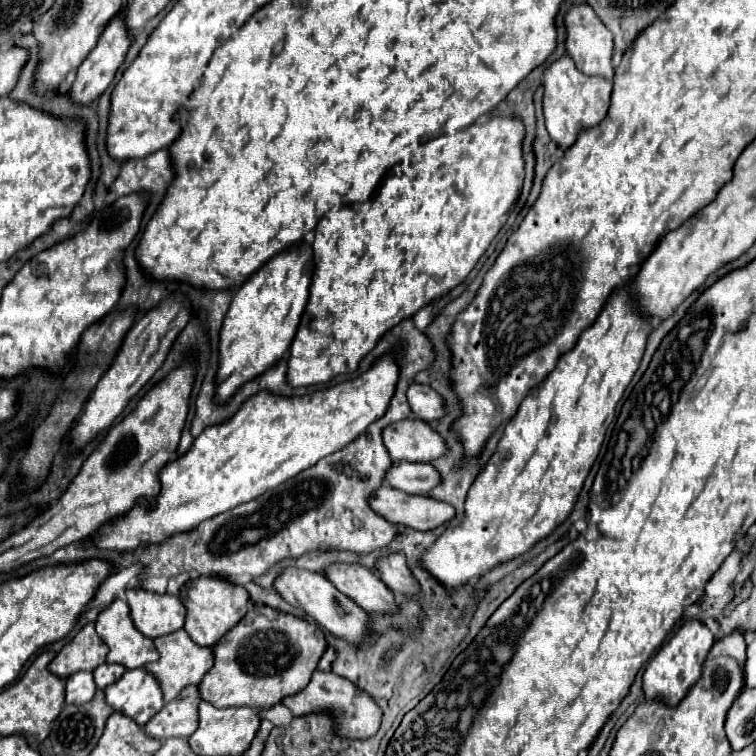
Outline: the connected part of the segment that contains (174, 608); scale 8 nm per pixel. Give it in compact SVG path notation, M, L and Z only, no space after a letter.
M128 589L126 601L130 605L130 617L136 629L150 639L174 633L184 625L186 609L174 595L158 595L146 589Z

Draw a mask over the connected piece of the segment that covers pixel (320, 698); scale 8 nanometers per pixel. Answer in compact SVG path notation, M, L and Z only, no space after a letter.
M314 671L310 683L294 697L286 697L282 703L294 713L294 717L320 713L320 711L330 713L330 717L338 717L338 729L336 729L338 737L366 739L366 737L372 737L374 733L378 733L378 725L382 723L382 711L378 709L378 705L374 705L374 701L370 701L370 697L366 697L366 693L360 691L352 681L348 681L336 673Z

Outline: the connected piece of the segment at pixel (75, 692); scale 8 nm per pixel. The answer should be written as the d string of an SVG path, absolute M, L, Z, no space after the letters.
M90 671L74 673L66 679L66 703L68 705L84 705L96 693L96 685Z

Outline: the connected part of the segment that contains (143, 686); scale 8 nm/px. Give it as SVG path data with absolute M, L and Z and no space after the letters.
M144 669L126 671L114 685L104 689L104 695L114 711L128 715L140 727L164 707L158 681Z

